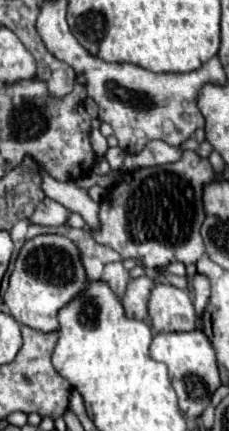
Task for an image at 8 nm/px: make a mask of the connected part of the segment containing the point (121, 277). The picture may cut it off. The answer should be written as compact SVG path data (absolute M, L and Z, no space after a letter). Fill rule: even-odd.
M108 263L104 267L104 273L102 273L100 279L106 281L118 297L122 297L124 291L126 291L126 285L130 281L130 275L128 275L128 271L124 269L122 263Z

